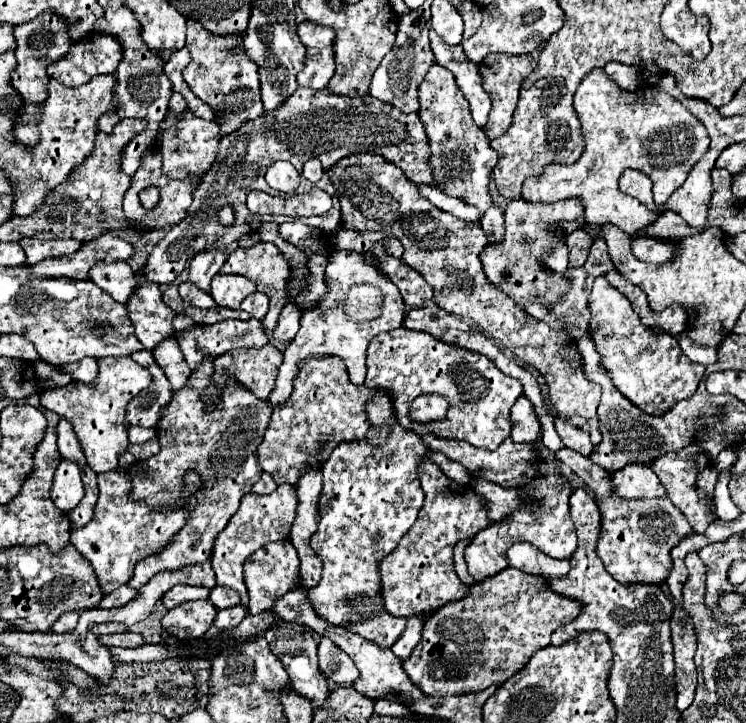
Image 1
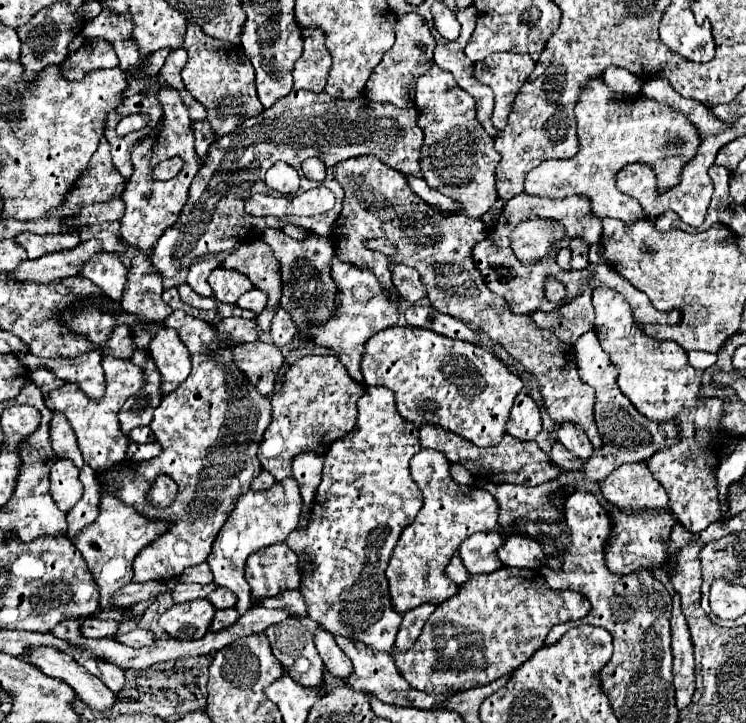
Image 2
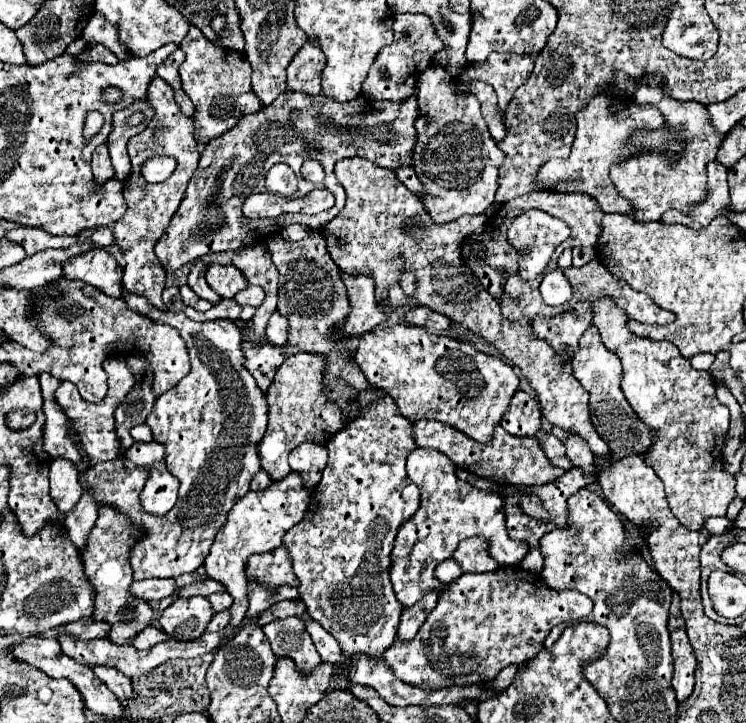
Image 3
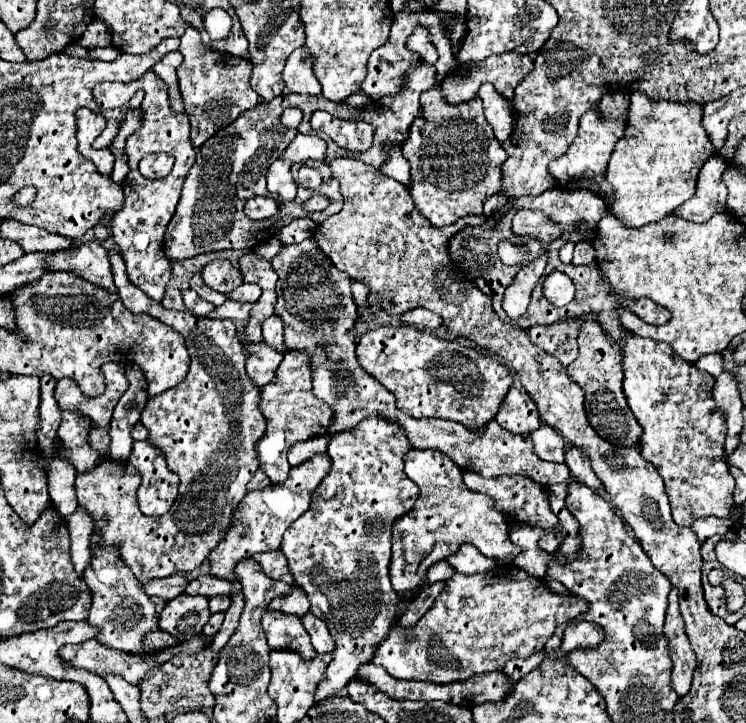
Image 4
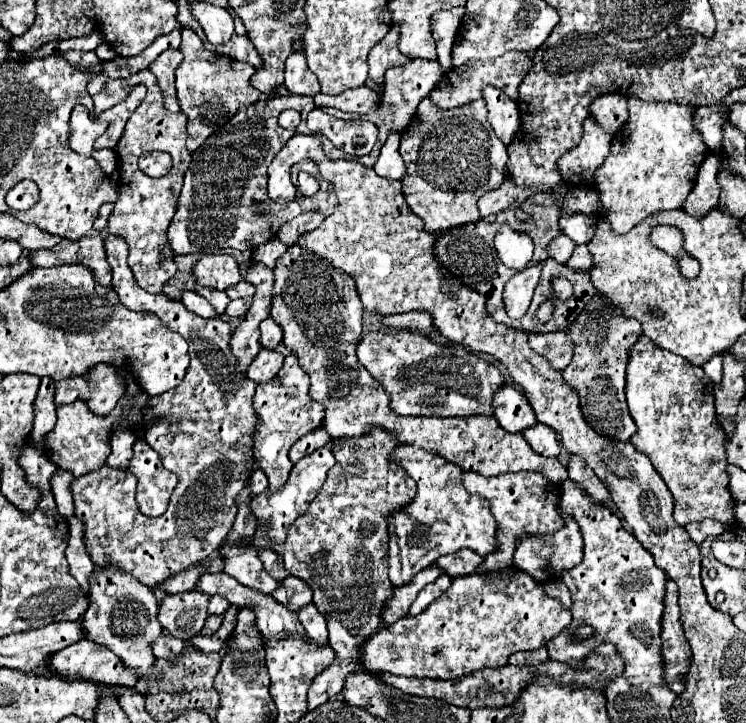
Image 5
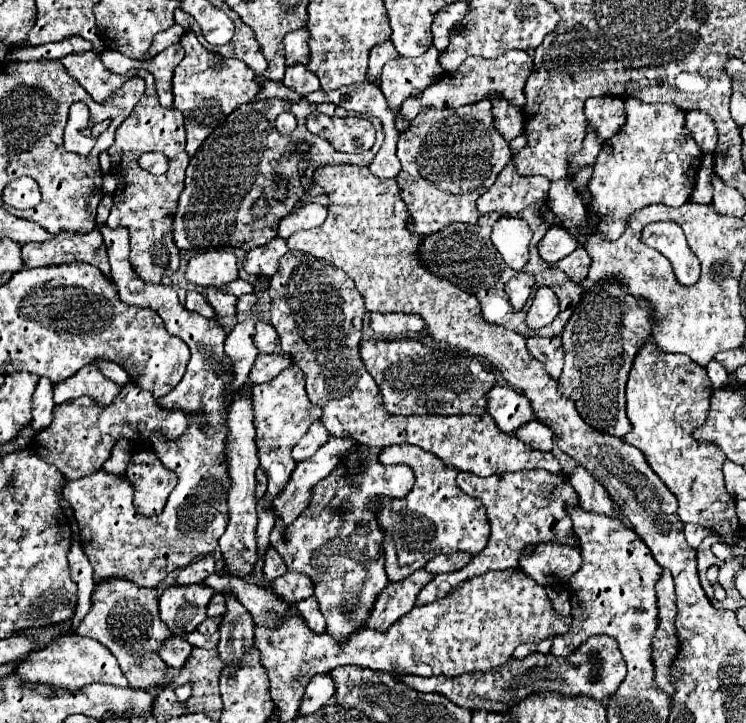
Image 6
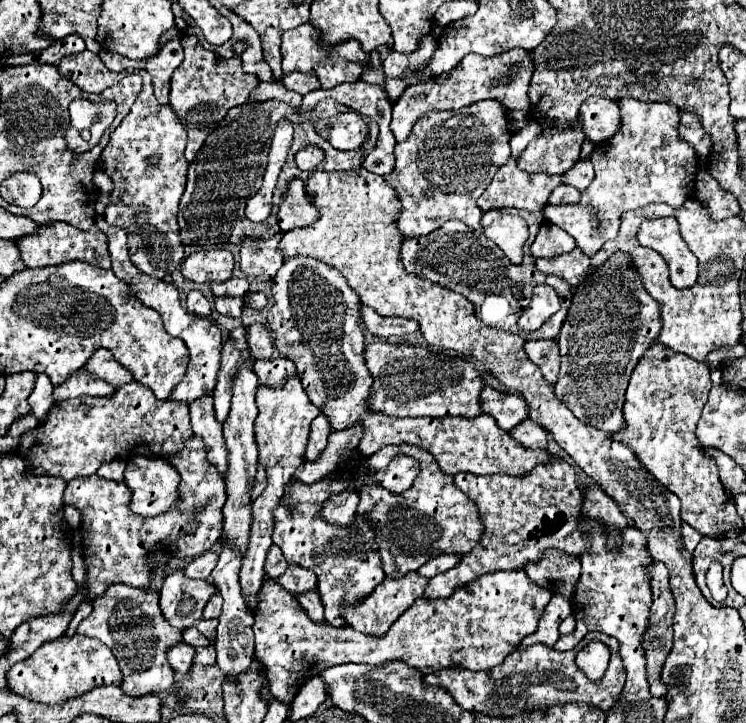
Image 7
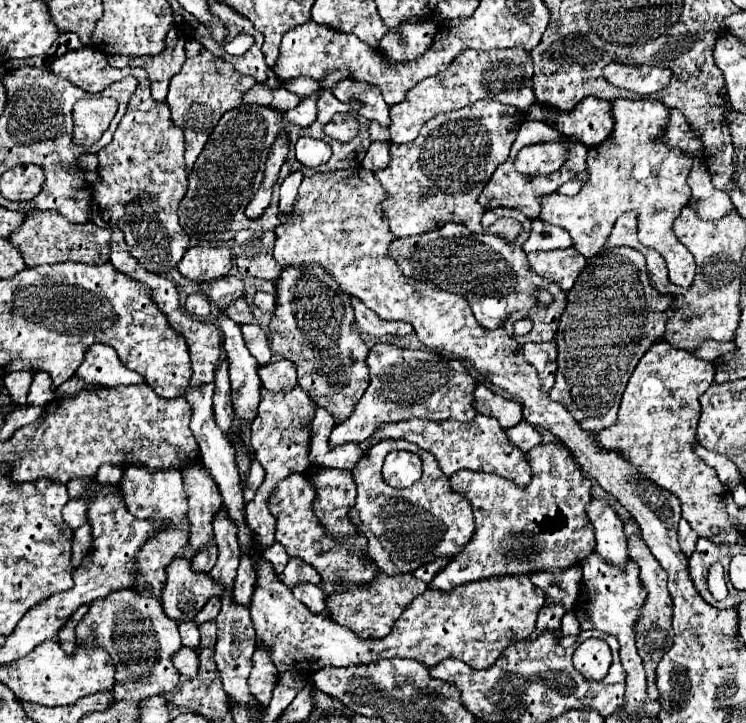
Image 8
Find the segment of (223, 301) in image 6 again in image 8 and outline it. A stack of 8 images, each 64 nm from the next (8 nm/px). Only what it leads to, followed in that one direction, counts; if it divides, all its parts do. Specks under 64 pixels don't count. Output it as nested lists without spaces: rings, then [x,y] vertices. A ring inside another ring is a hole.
[[[238,298],[236,302],[232,302],[228,308],[226,308],[226,314],[236,322],[236,324],[250,324],[254,320],[254,314],[250,310],[250,306],[246,304],[244,298]]]

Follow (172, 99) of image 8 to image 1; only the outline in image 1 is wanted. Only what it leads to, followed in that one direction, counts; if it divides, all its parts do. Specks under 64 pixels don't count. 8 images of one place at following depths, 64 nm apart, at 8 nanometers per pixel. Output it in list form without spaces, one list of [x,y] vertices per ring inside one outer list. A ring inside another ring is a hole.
[[[188,20],[186,48],[192,54],[192,62],[184,68],[184,80],[190,90],[216,112],[220,134],[232,134],[244,122],[264,114],[260,100],[258,66],[246,56],[240,36],[216,36],[200,26],[196,20]]]

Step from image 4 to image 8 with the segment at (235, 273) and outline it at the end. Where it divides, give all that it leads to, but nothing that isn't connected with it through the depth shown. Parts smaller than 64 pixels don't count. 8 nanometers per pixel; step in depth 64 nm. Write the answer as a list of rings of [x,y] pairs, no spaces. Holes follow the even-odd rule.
[[[212,246],[188,248],[184,258],[178,264],[180,274],[194,282],[226,276],[230,272],[230,268],[232,268],[230,266],[230,250],[228,248],[212,248]]]

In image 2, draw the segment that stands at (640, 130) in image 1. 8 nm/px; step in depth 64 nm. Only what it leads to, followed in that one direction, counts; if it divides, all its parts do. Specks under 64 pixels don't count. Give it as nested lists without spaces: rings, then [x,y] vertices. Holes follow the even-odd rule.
[[[602,78],[590,80],[588,88],[580,94],[576,102],[576,120],[580,140],[576,156],[572,156],[572,160],[544,160],[544,164],[526,176],[524,192],[548,198],[574,194],[586,196],[592,202],[592,212],[600,218],[610,216],[624,222],[644,218],[640,204],[616,188],[616,172],[626,164],[650,164],[658,176],[658,190],[668,190],[676,186],[682,166],[696,154],[698,148],[698,132],[680,112],[640,94],[628,96],[612,92]]]

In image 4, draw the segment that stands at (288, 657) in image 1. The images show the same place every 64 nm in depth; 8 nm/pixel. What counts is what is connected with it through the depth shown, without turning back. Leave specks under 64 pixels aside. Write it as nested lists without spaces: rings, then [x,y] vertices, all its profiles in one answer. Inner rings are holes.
[[[264,610],[262,628],[270,648],[288,648],[302,654],[302,658],[314,658],[316,650],[310,644],[310,636],[304,630],[298,616],[284,616],[282,612]]]

